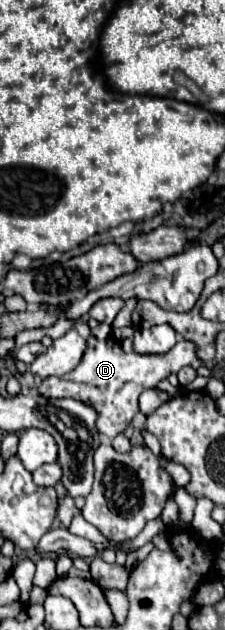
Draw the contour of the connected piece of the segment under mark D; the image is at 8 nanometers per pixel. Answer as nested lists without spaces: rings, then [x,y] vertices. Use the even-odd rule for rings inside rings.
[[[90,336],[88,350],[86,350],[82,362],[72,372],[68,372],[64,378],[52,376],[52,378],[48,377],[46,380],[42,380],[38,384],[38,394],[52,399],[72,398],[72,394],[74,394],[76,400],[80,400],[96,410],[98,432],[112,440],[128,428],[134,414],[139,412],[138,400],[143,390],[156,388],[160,380],[168,378],[172,372],[178,372],[184,366],[192,366],[192,368],[202,366],[200,358],[196,358],[196,346],[192,346],[192,342],[188,342],[188,340],[176,342],[174,348],[168,350],[166,354],[136,354],[136,352],[126,354],[120,348],[118,340],[108,338],[108,340],[100,342],[94,336]]]

